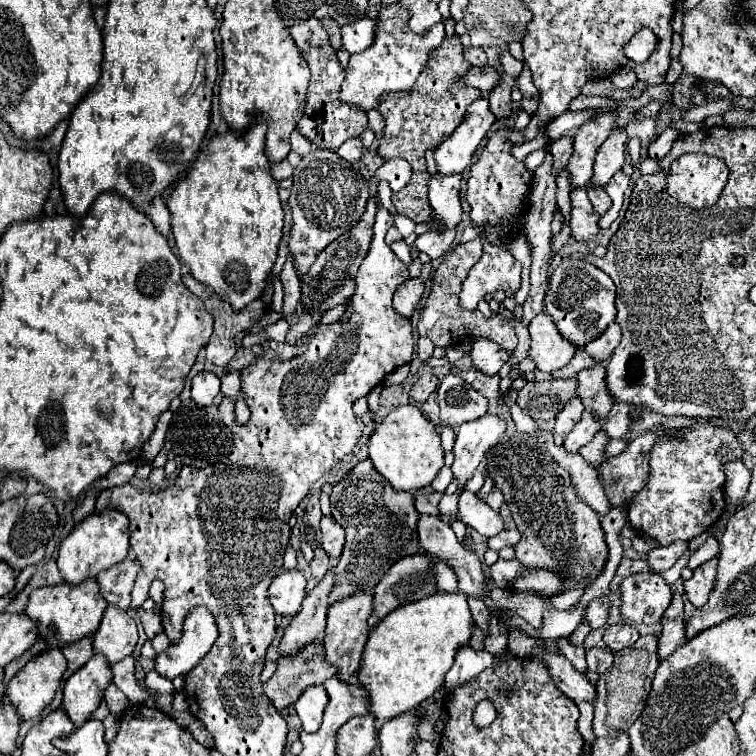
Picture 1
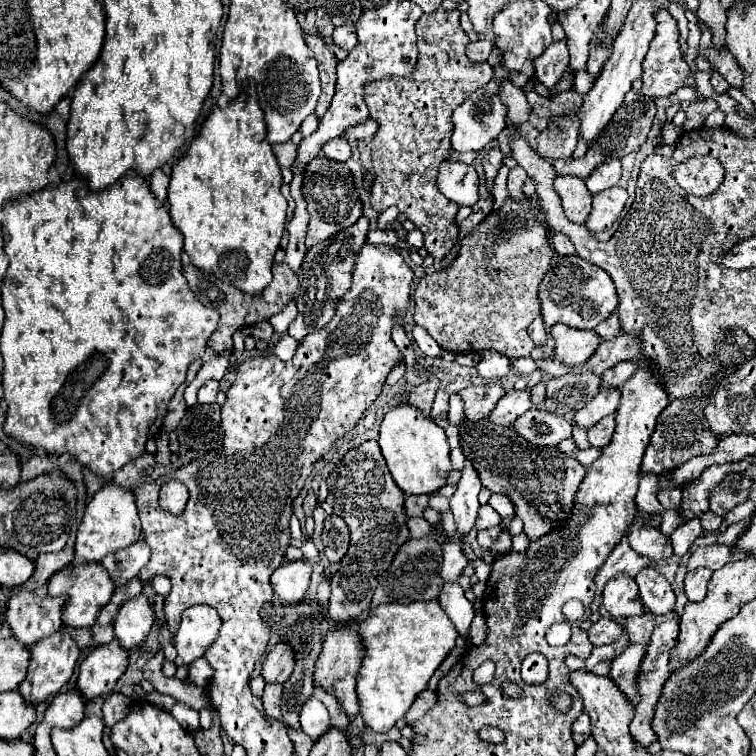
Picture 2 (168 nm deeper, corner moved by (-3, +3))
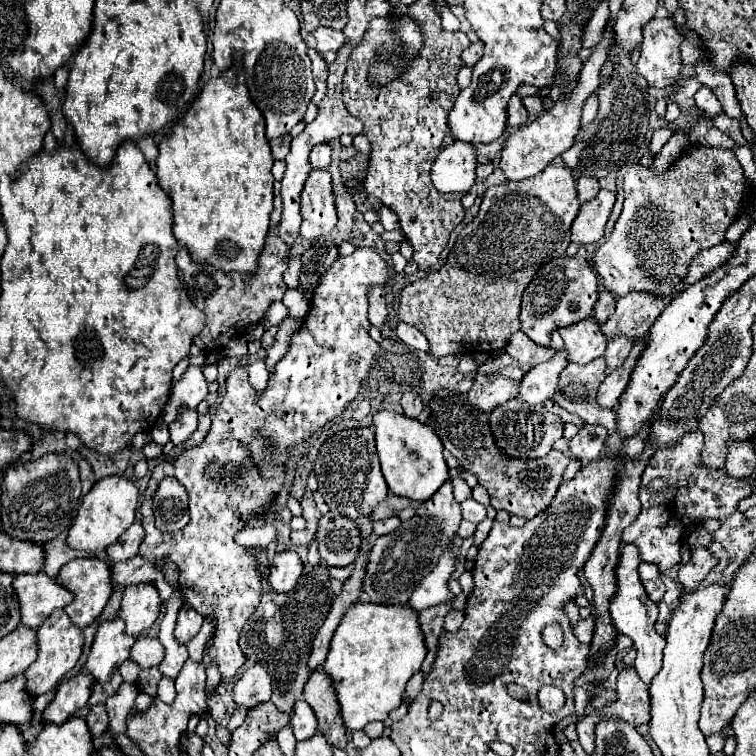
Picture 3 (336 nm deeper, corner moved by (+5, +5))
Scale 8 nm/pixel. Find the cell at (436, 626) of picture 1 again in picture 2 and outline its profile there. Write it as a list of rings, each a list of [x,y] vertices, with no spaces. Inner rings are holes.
[[[438,601],[426,603],[386,603],[370,611],[360,623],[360,641],[366,649],[356,675],[356,693],[360,713],[372,731],[386,733],[398,719],[406,715],[416,695],[426,689],[428,679],[454,649],[456,629],[446,617]]]

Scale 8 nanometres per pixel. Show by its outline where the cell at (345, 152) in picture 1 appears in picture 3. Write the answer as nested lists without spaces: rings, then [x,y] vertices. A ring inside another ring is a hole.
[[[322,143],[322,145],[312,149],[312,153],[310,153],[310,165],[314,169],[326,169],[330,165],[330,161],[332,161],[332,147],[330,145]]]

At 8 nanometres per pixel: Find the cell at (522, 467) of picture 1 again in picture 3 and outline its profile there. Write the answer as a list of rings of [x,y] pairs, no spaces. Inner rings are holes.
[[[440,389],[434,393],[430,401],[430,417],[426,421],[434,433],[442,439],[444,447],[460,461],[460,465],[470,473],[476,475],[478,483],[488,489],[490,503],[496,509],[506,509],[510,515],[522,517],[522,519],[534,519],[538,513],[542,513],[546,507],[550,507],[560,483],[564,469],[568,465],[568,457],[560,451],[550,451],[548,455],[540,459],[516,459],[508,457],[500,451],[496,445],[496,439],[488,425],[488,415],[484,411],[478,411],[470,407],[466,395],[458,393],[456,389]],[[534,473],[546,475],[546,481],[526,481]]]

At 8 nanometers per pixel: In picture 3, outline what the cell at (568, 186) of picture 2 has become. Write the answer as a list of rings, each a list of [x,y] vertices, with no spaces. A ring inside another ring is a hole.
[[[554,163],[530,179],[506,181],[502,185],[488,187],[482,197],[478,215],[460,231],[456,245],[446,259],[446,265],[436,273],[428,273],[424,279],[408,283],[402,289],[398,319],[418,327],[426,335],[432,357],[462,357],[504,349],[512,333],[520,329],[518,315],[524,289],[540,265],[564,255],[570,243],[570,225],[578,215],[578,209],[580,201],[574,175],[566,167]]]

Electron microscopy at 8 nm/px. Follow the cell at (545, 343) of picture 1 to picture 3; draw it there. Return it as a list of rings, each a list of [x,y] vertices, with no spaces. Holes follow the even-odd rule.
[[[584,319],[582,323],[562,327],[558,329],[558,333],[564,339],[564,351],[570,363],[584,365],[604,355],[606,351],[606,339],[600,333],[600,325],[594,323],[594,319]]]

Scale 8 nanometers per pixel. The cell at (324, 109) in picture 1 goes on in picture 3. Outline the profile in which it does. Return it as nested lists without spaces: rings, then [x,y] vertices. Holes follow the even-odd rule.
[[[308,49],[308,57],[312,61],[312,71],[314,71],[314,83],[316,83],[316,95],[312,97],[314,105],[320,105],[324,95],[326,95],[326,77],[328,77],[328,65],[322,59],[322,55],[316,49]]]

